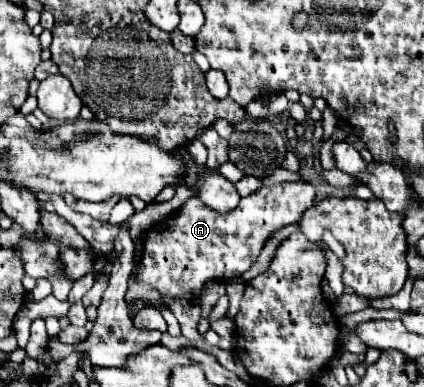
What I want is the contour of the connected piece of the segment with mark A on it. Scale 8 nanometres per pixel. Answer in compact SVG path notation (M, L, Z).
M283 182L275 186L263 186L261 190L245 196L239 200L239 206L231 212L217 212L205 206L199 198L189 198L173 216L157 224L155 228L145 234L143 242L143 256L137 270L137 280L149 284L151 288L159 290L163 296L169 298L183 298L183 300L197 300L203 286L209 280L231 280L243 276L247 268L251 268L263 248L263 244L271 238L273 232L285 228L287 224L299 222L303 212L311 208L315 202L315 188L309 182Z

